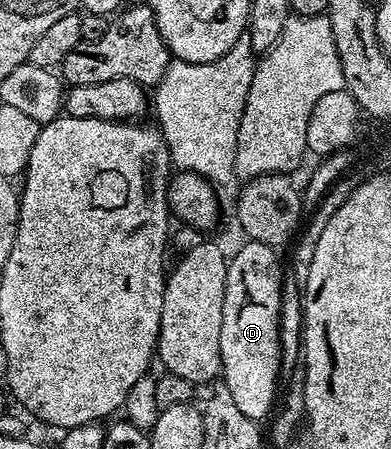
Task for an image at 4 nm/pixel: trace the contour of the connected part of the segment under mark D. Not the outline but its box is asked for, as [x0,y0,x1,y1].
[220,239,284,422]

